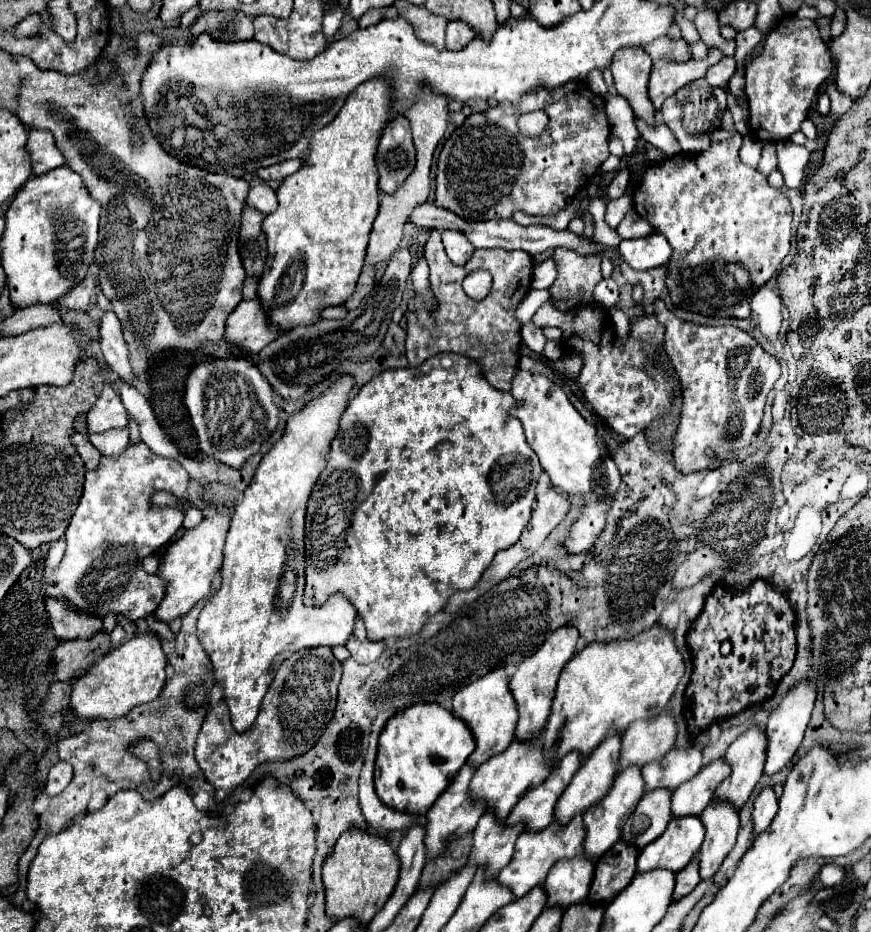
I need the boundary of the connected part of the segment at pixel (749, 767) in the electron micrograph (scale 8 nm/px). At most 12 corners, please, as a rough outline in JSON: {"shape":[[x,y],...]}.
{"shape":[[758,724],[736,738],[724,756],[732,766],[716,788],[736,808],[764,772],[768,738]]}

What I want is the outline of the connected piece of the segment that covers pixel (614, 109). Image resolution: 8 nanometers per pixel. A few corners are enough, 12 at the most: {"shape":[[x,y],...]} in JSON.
{"shape":[[608,96],[606,116],[624,142],[624,156],[634,150],[640,134],[628,100]]}

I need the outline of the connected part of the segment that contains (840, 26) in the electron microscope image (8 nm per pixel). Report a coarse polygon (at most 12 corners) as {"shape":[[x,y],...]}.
{"shape":[[836,8],[832,16],[832,38],[838,38],[846,22],[844,12]]}

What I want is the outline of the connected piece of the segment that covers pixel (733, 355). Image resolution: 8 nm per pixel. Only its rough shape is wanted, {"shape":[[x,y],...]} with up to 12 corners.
{"shape":[[658,300],[684,390],[680,472],[718,468],[758,434],[780,364],[734,326]]}

